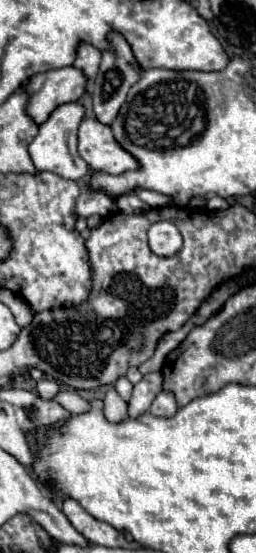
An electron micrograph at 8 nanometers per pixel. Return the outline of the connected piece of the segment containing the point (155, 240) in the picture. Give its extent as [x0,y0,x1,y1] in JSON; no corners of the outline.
[147,221,183,257]

